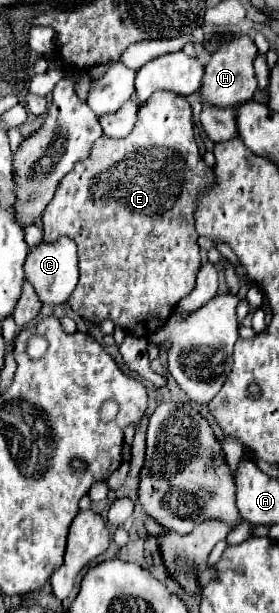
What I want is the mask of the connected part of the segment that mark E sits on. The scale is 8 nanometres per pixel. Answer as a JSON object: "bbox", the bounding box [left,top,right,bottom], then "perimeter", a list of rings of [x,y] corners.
{"bbox":[43,93,215,337],"perimeter":[[[155,93],[141,105],[139,119],[127,137],[99,137],[87,161],[59,181],[53,199],[43,211],[43,241],[69,237],[79,251],[79,281],[67,301],[69,307],[93,325],[109,319],[133,337],[149,337],[161,329],[175,305],[195,287],[195,275],[201,267],[195,211],[199,197],[209,193],[213,185],[215,173],[199,155],[191,105],[185,97]]]}

